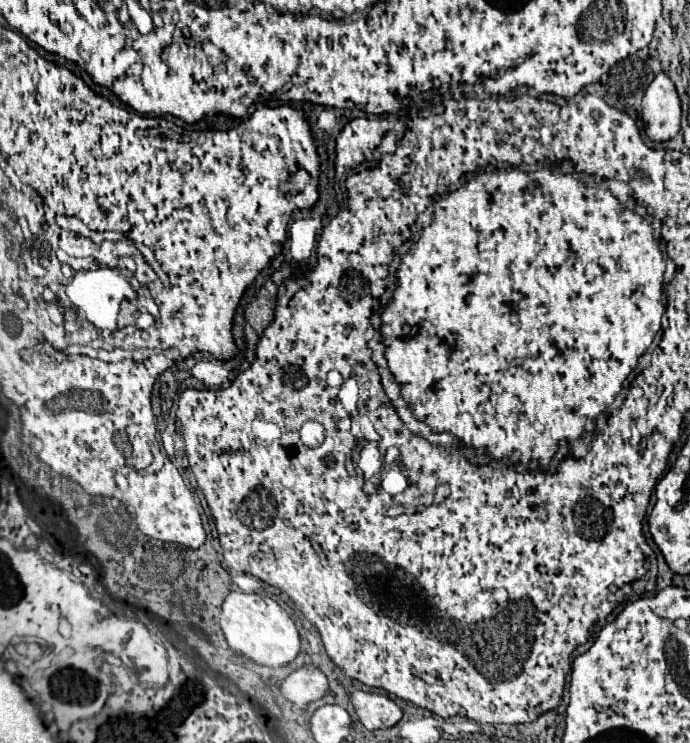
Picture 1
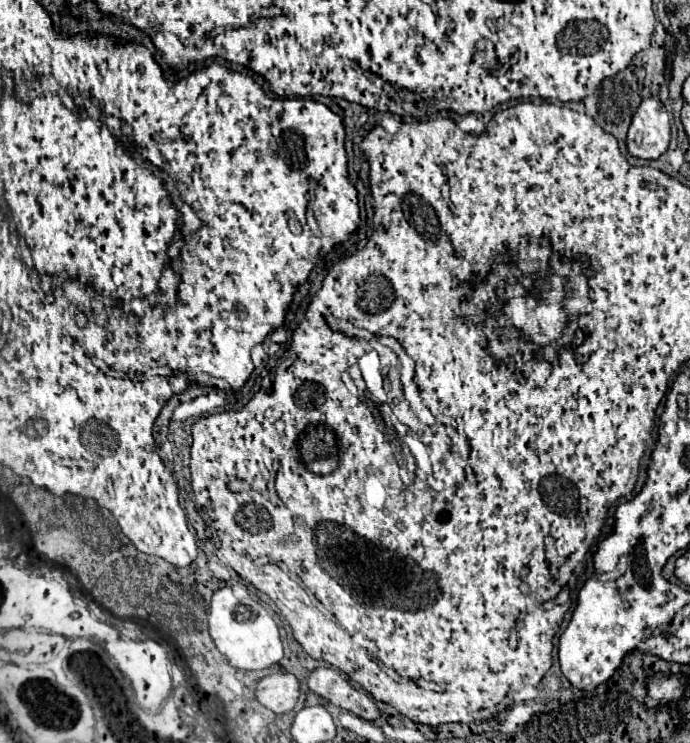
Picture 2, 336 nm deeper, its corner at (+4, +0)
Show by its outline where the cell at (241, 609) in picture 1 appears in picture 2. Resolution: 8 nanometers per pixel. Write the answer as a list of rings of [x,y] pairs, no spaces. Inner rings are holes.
[[[230,587],[218,589],[212,595],[208,613],[208,631],[218,647],[218,651],[228,659],[232,667],[238,669],[266,669],[284,657],[280,631],[272,615],[252,597],[240,601]]]

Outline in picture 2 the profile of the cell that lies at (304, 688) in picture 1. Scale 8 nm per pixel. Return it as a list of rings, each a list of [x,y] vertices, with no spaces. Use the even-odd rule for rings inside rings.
[[[288,671],[272,673],[260,679],[256,687],[256,697],[264,707],[272,709],[276,715],[288,713],[294,709],[300,697],[300,681]]]

